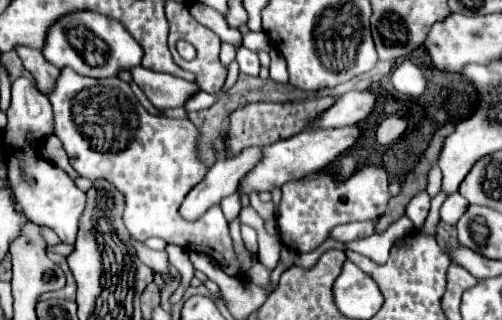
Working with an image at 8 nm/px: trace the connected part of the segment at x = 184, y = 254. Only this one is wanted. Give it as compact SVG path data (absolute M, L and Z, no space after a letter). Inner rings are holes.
M167 244L167 254L169 254L169 262L173 264L173 268L177 268L179 270L179 274L181 274L181 284L179 284L179 288L173 292L173 296L171 296L171 302L179 302L181 298L183 298L183 294L185 294L185 290L189 288L189 282L191 282L191 278L195 276L195 268L189 259L188 251L181 247L175 246L175 244Z

